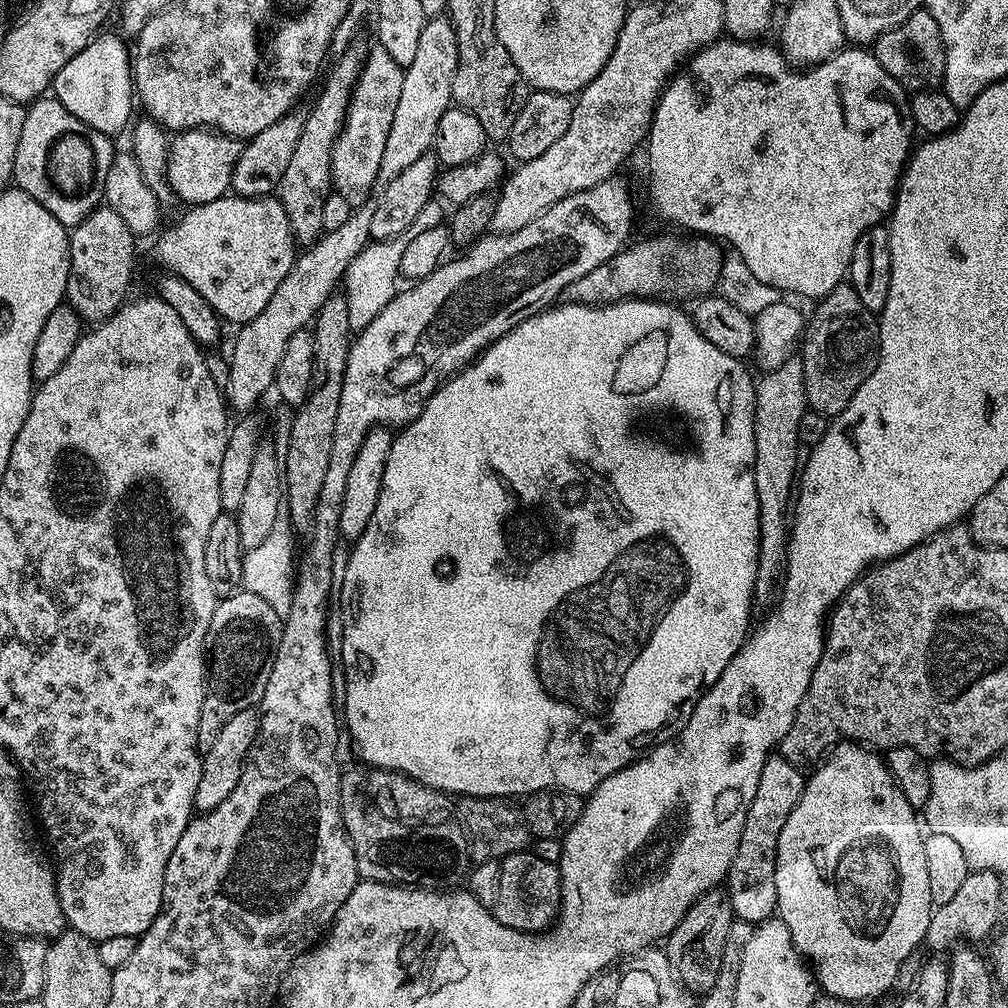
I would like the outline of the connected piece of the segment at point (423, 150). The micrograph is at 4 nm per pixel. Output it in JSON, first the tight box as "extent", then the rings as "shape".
{"extent":[376,14,458,189],"shape":[[[440,14],[425,19],[422,26],[422,39],[418,41],[418,51],[414,62],[404,69],[402,94],[398,106],[394,109],[394,123],[390,126],[390,135],[386,138],[386,147],[382,150],[382,166],[378,170],[376,188],[384,189],[406,170],[406,166],[418,158],[429,155],[436,142],[438,122],[442,114],[453,107],[452,91],[454,74],[458,70],[458,38],[447,15]]]}

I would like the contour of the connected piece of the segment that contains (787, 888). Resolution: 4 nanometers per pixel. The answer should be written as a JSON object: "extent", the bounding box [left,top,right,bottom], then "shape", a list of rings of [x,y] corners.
{"extent":[774,742,934,1002],"shape":[[[841,742],[832,749],[830,755],[809,775],[804,782],[804,789],[798,798],[798,802],[794,806],[794,810],[790,810],[790,818],[786,818],[786,826],[782,826],[782,834],[778,834],[778,850],[776,851],[776,865],[774,866],[774,886],[778,890],[778,898],[776,899],[775,915],[786,926],[786,930],[790,930],[790,938],[794,942],[794,946],[800,951],[800,955],[804,957],[805,961],[810,965],[816,983],[827,995],[838,998],[839,1000],[854,1000],[863,1002],[863,1000],[876,1000],[883,992],[888,992],[900,979],[900,972],[904,968],[904,964],[913,959],[917,955],[916,947],[919,944],[925,943],[924,935],[930,926],[930,918],[934,911],[934,905],[930,898],[930,877],[926,871],[926,850],[924,849],[924,837],[926,835],[925,829],[922,827],[921,817],[918,815],[917,809],[910,806],[910,802],[906,802],[906,794],[902,794],[902,790],[894,782],[894,778],[890,774],[887,763],[883,759],[880,760],[875,751],[869,750],[865,745],[859,742]]]}

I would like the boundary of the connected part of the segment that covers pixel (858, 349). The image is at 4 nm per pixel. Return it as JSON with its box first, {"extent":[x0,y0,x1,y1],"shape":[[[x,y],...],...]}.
{"extent":[802,282,880,418],"shape":[[[848,282],[830,290],[815,308],[802,340],[804,385],[809,409],[831,418],[846,410],[850,398],[854,398],[854,390],[875,370],[880,356],[880,326]]]}

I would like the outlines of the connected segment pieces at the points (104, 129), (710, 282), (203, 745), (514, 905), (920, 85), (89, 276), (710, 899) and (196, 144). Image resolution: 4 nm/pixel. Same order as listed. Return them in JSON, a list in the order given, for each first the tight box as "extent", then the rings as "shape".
[{"extent":[51,34,134,138],"shape":[[[104,34],[97,35],[81,52],[74,54],[54,78],[51,91],[54,99],[62,102],[74,118],[102,134],[116,138],[133,119],[134,86],[116,86],[114,76],[132,76],[130,54],[114,54],[112,46],[104,42]]]},{"extent":[566,236,725,305],"shape":[[[670,236],[666,240],[656,238],[638,244],[629,243],[611,260],[602,262],[602,266],[594,266],[590,274],[582,274],[582,278],[570,282],[566,289],[567,299],[574,304],[602,305],[637,298],[698,298],[703,293],[711,293],[720,283],[725,253],[715,239],[690,239],[676,241]]]},{"extent":[196,590,282,753],"shape":[[[237,590],[217,603],[210,630],[204,639],[204,697],[196,735],[196,746],[201,753],[210,750],[214,738],[218,738],[218,730],[222,730],[222,726],[226,726],[226,722],[230,722],[238,710],[250,710],[259,705],[266,682],[270,682],[270,670],[274,666],[281,627],[282,617],[274,614],[274,610],[262,598],[258,598],[258,594]]]},{"extent":[491,851,560,932],"shape":[[[535,851],[515,852],[499,861],[502,878],[498,882],[498,902],[491,905],[492,915],[519,932],[543,932],[553,927],[560,910],[560,869],[536,856]]]},{"extent":[874,10,946,94],"shape":[[[918,10],[896,28],[891,28],[874,42],[874,51],[882,70],[890,74],[909,93],[915,94],[943,85],[946,70],[946,50],[942,42],[942,30],[927,10]]]},{"extent":[64,206,137,325],"shape":[[[107,206],[95,208],[88,217],[71,229],[68,237],[68,281],[64,295],[66,303],[79,314],[81,321],[92,320],[98,325],[111,318],[120,307],[129,299],[128,287],[132,284],[132,271],[136,268],[137,237],[132,235],[130,226],[122,222],[118,214]]]},{"extent":[666,886,733,994],"shape":[[[717,886],[689,906],[682,922],[678,922],[678,926],[674,926],[666,938],[668,961],[693,993],[703,994],[710,990],[710,986],[714,986],[714,978],[718,978],[718,970],[722,967],[722,954],[726,950],[726,938],[730,934],[733,919],[728,893],[723,887]]]},{"extent":[166,128,241,206],"shape":[[[187,128],[185,132],[175,133],[168,145],[166,179],[171,193],[185,200],[188,206],[214,202],[229,195],[241,147],[237,137],[210,128]]]}]

